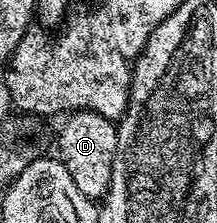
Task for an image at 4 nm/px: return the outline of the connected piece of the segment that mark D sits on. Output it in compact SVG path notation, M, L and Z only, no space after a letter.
M79 110L68 116L69 119L61 127L61 136L57 139L57 147L61 164L71 173L71 181L75 181L79 193L94 201L104 200L111 185L113 163L117 160L118 124L112 119L101 116L97 112Z

